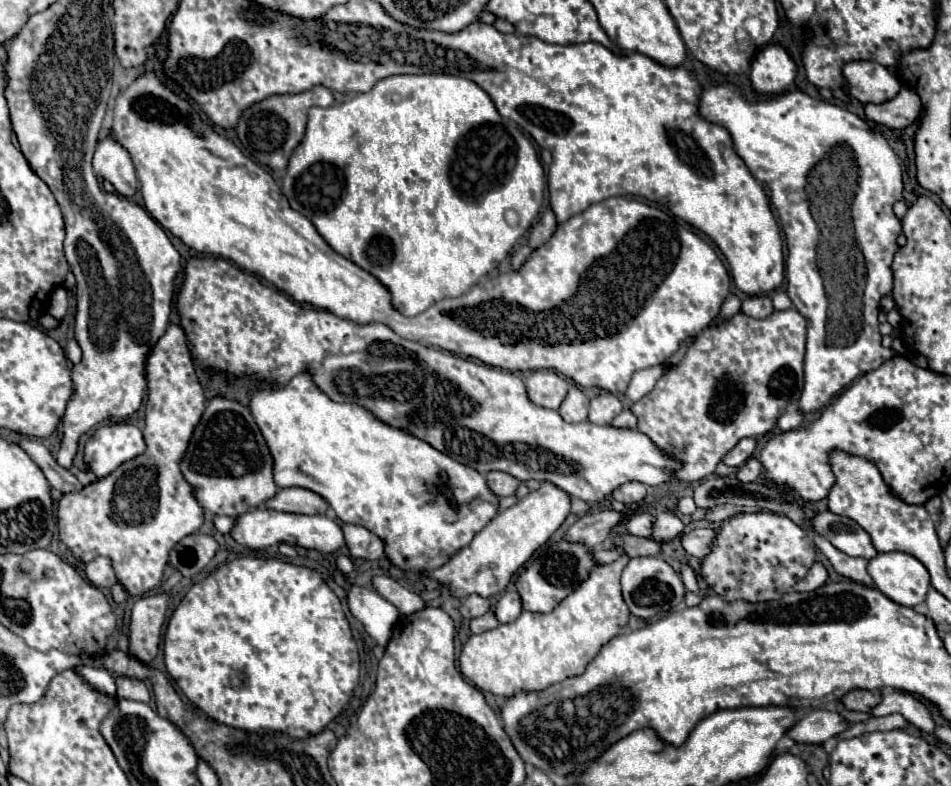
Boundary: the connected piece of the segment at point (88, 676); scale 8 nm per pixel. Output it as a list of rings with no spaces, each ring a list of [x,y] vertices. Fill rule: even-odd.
[[[79,664],[77,668],[77,674],[87,682],[91,684],[95,690],[99,690],[101,694],[107,694],[107,696],[115,696],[117,692],[117,686],[115,686],[115,674],[111,670],[107,670],[105,666],[89,666],[89,664]]]

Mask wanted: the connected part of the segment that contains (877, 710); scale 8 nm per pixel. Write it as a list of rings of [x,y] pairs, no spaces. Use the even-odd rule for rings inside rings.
[[[895,690],[891,694],[885,694],[881,704],[875,706],[871,710],[871,716],[887,716],[887,714],[903,714],[907,718],[907,722],[911,722],[913,726],[929,732],[929,734],[935,734],[935,722],[931,718],[931,712],[929,708],[925,706],[925,702],[909,692],[901,692],[901,690]]]

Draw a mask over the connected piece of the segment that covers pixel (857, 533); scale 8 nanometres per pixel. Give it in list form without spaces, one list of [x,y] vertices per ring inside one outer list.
[[[831,510],[817,512],[811,518],[811,528],[847,556],[871,560],[877,554],[871,546],[871,538],[867,538],[867,532],[855,520],[833,514]]]

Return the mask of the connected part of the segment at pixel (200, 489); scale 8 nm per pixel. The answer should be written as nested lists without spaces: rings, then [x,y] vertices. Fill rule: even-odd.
[[[221,396],[207,404],[181,462],[181,472],[193,486],[199,504],[217,516],[241,516],[277,494],[273,458],[249,408]]]

